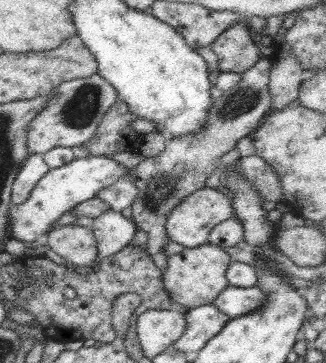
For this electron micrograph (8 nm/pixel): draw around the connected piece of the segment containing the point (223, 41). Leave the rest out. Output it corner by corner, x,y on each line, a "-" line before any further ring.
241,21
225,29
211,43
211,49
217,54
219,72
242,74
259,60
260,44
246,21

